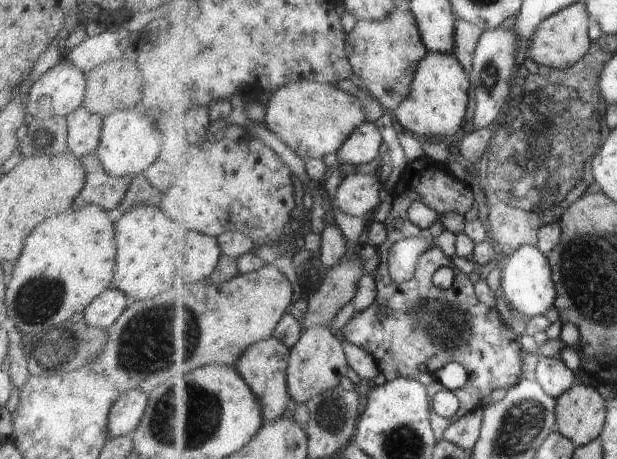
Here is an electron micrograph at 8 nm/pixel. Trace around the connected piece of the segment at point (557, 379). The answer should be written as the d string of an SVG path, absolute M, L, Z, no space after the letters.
M541 355L536 374L541 386L556 399L569 392L577 382L575 372L563 362L561 357Z

